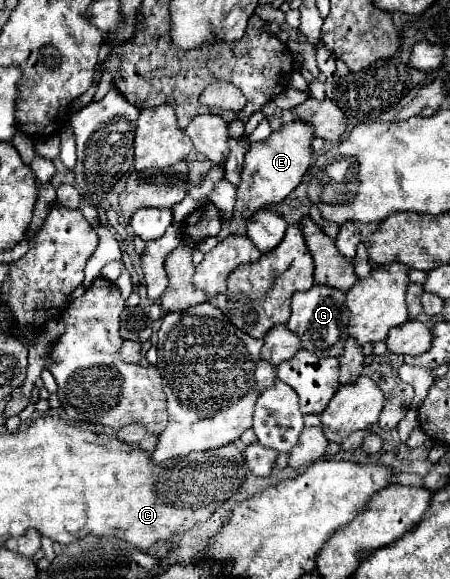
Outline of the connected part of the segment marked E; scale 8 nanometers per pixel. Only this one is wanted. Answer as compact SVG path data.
M290 121L284 123L278 131L274 131L266 141L258 141L250 145L242 167L242 181L236 187L238 195L236 195L234 215L230 221L232 233L244 235L246 221L250 215L254 215L258 209L280 203L292 189L300 185L304 173L312 163L312 139L314 139L314 129L310 129L310 125L302 125L300 121Z

